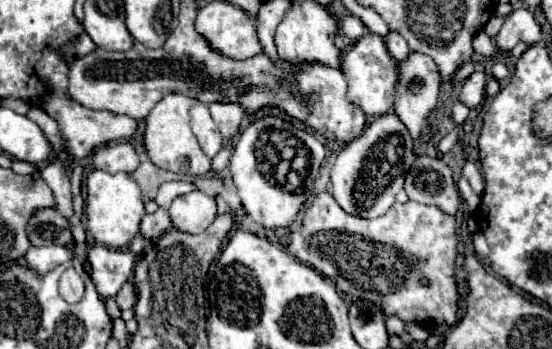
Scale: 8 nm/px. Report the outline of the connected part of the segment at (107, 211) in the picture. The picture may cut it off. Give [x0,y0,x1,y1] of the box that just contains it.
[85,169,145,249]

